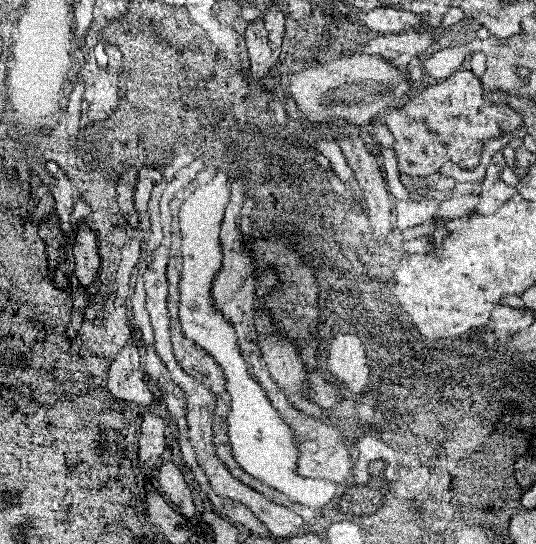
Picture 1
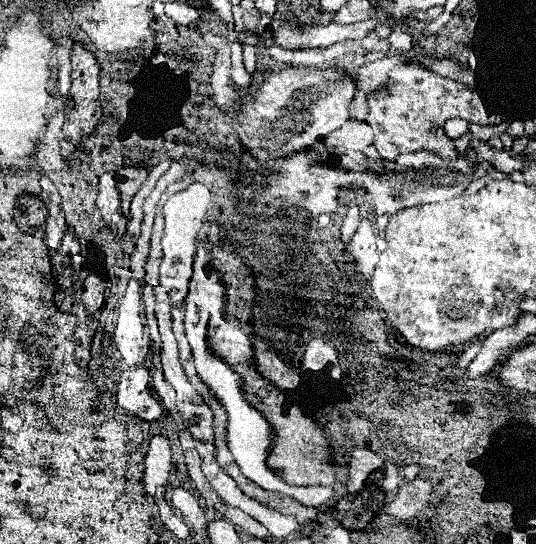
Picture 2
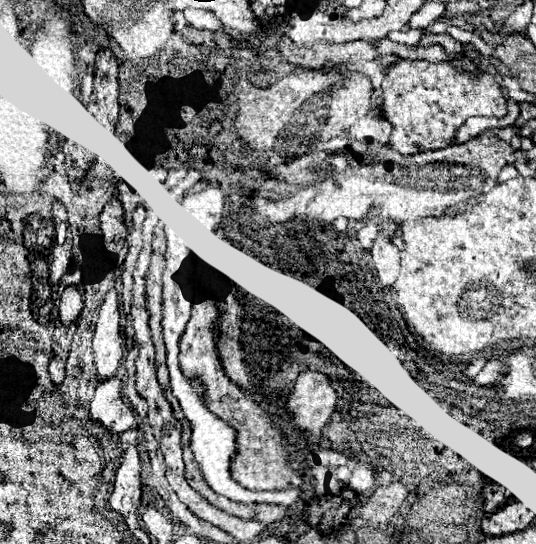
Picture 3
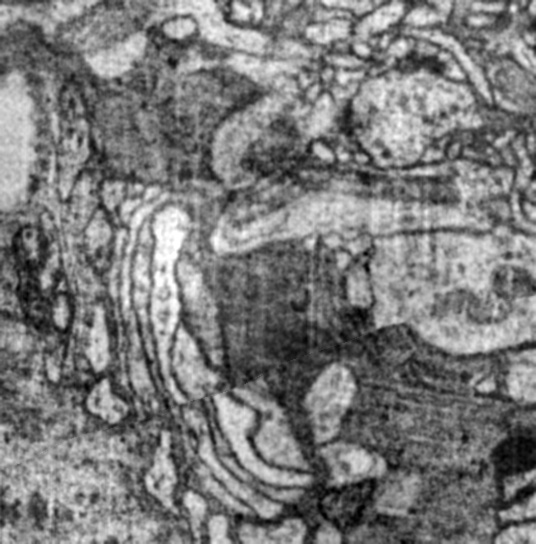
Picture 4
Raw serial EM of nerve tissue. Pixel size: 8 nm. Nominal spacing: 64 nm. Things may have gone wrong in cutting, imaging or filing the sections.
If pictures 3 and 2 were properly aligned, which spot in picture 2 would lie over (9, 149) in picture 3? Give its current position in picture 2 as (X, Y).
(5, 133)

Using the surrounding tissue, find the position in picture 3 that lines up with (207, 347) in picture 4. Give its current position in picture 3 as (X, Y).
(214, 352)

